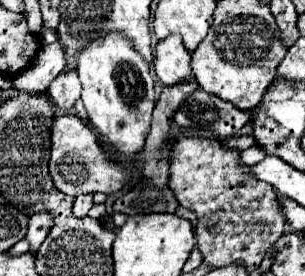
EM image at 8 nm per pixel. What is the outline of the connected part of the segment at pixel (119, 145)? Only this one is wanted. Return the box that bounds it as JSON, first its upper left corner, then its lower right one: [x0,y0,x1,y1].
[76,32,154,154]

